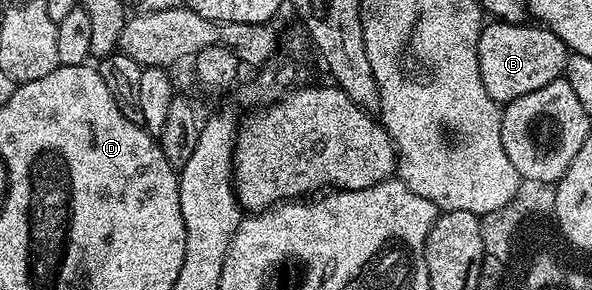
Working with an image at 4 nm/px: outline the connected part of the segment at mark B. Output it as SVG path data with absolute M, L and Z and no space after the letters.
M488 22L480 32L480 77L494 101L507 102L522 94L530 94L532 90L542 90L542 86L563 77L570 49L550 29L543 26L531 28L530 24Z

